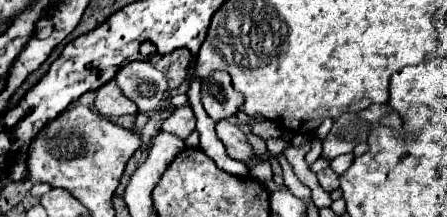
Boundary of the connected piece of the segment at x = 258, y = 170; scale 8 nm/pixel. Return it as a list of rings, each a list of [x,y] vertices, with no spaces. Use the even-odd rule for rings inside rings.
[[[257,164],[253,168],[253,171],[250,171],[249,173],[253,178],[256,178],[258,180],[264,179],[264,181],[267,181],[272,179],[273,177],[273,172],[271,170],[270,164]]]

